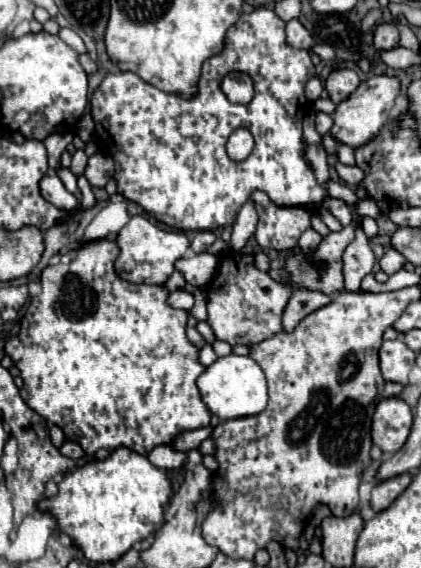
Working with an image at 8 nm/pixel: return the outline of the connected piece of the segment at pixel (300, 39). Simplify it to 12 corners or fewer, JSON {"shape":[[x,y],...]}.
{"shape":[[298,19],[286,23],[286,41],[312,50],[314,38]]}

